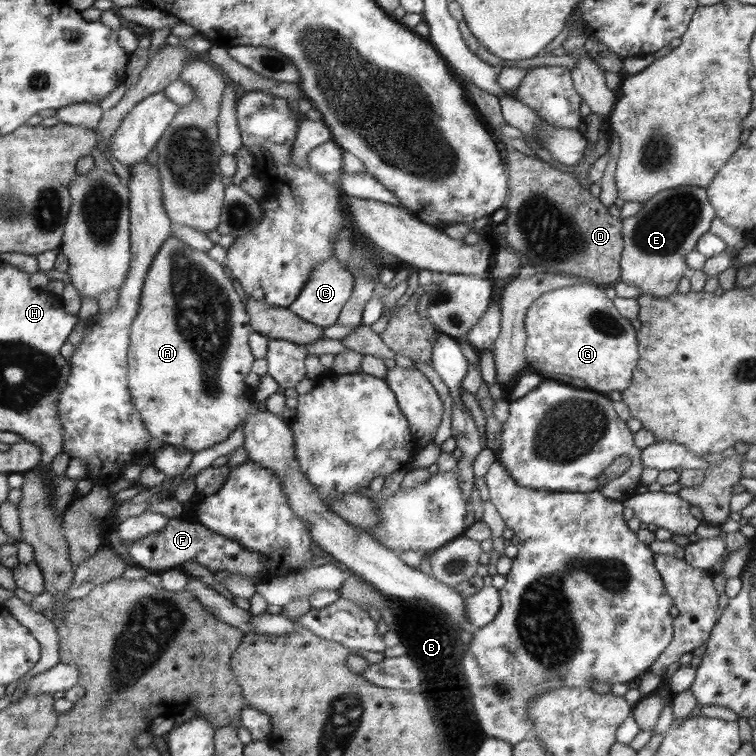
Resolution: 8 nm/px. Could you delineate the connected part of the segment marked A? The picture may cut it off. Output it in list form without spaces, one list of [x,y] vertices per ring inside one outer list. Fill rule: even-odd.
[[[169,235],[157,249],[149,274],[145,273],[141,306],[128,332],[128,393],[133,394],[133,410],[140,415],[150,438],[193,452],[224,441],[251,406],[251,388],[243,382],[255,361],[248,345],[249,333],[253,331],[251,319],[229,278],[223,274],[222,264]]]

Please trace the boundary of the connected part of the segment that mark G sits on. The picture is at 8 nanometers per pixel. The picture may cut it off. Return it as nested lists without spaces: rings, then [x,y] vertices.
[[[575,283],[563,288],[543,293],[537,297],[535,301],[529,305],[527,316],[524,318],[524,330],[527,332],[527,344],[524,348],[524,355],[527,363],[533,372],[553,372],[553,374],[561,374],[561,376],[571,376],[571,378],[581,378],[586,384],[586,388],[596,390],[598,393],[621,392],[630,385],[633,371],[636,369],[639,359],[639,344],[636,342],[636,331],[627,318],[623,318],[616,308],[613,308],[611,300],[605,298],[603,289],[595,288],[595,284]]]

